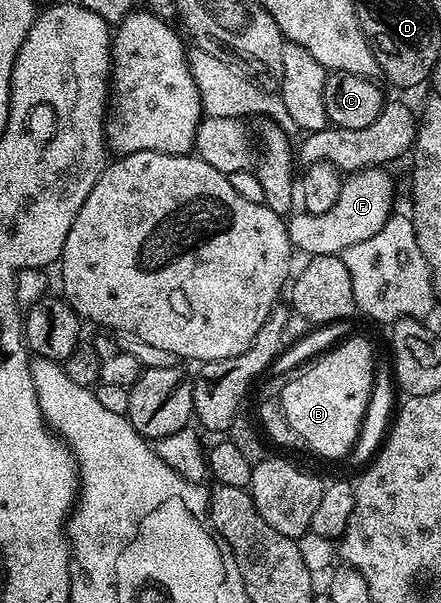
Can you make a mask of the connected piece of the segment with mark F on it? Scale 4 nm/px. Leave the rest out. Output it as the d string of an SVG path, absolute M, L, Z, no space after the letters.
M365 168L352 172L342 180L339 198L327 213L307 214L304 211L290 216L287 223L289 241L296 250L308 256L338 255L351 245L373 237L392 215L395 189L384 168Z

